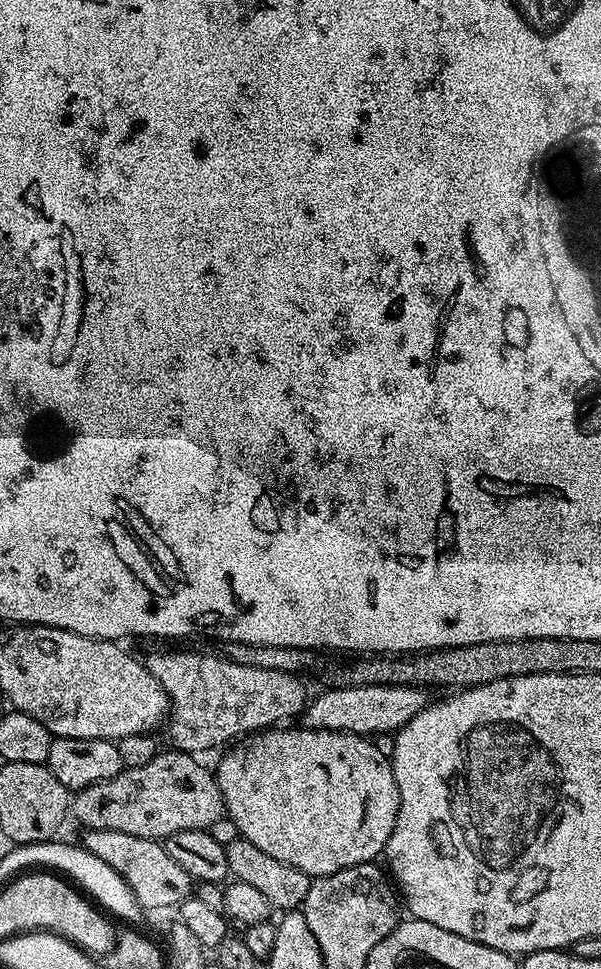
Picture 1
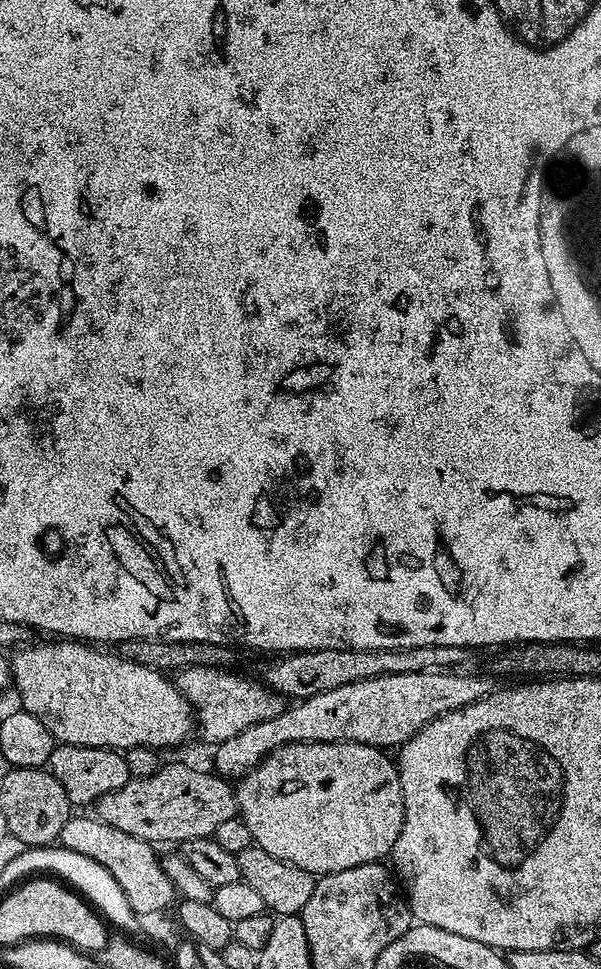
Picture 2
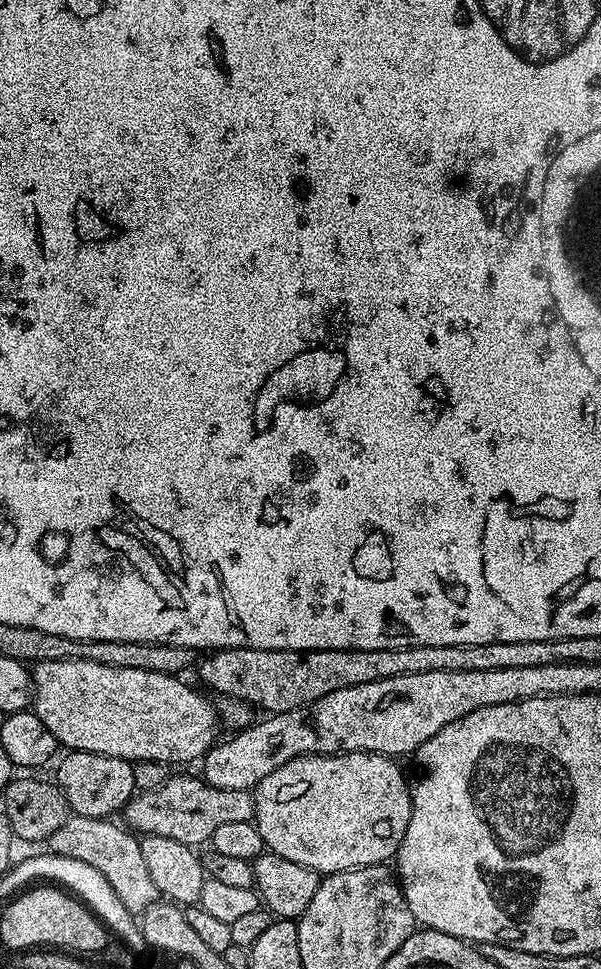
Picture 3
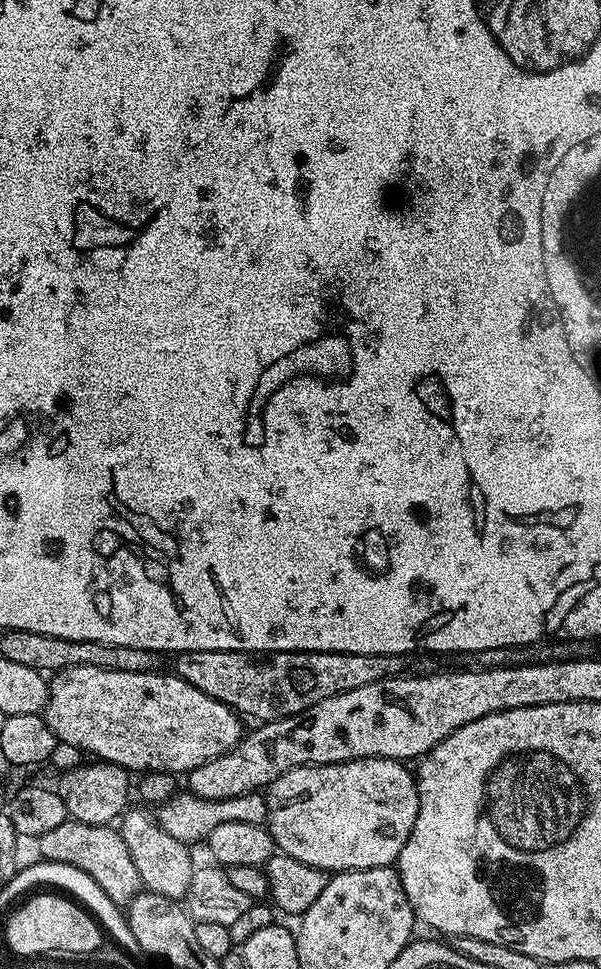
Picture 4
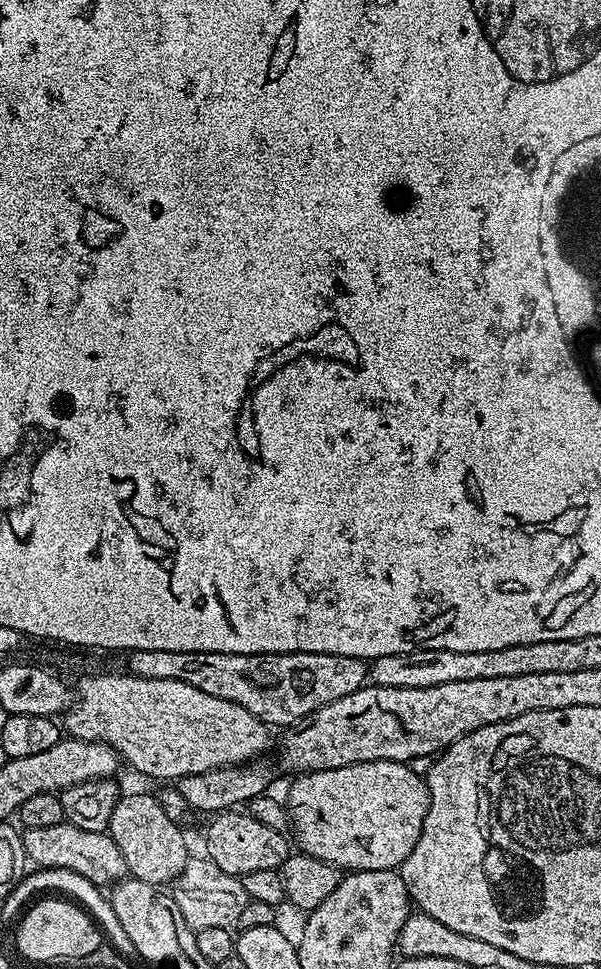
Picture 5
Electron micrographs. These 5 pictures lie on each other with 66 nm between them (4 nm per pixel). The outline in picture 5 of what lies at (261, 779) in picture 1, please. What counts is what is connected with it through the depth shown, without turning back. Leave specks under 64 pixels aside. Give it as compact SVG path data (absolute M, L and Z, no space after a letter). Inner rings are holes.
M375 760L297 775L286 799L295 847L297 844L303 855L330 862L335 868L348 872L399 869L406 858L410 858L410 850L414 850L414 842L418 842L422 834L430 806L425 777L412 768L415 767L398 760Z

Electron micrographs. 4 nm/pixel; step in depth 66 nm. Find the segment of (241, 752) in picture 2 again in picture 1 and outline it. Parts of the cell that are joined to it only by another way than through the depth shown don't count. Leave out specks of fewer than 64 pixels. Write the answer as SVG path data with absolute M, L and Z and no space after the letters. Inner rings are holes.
M391 684L390 686L354 686L353 688L328 688L321 696L313 695L303 713L305 728L325 728L331 732L353 732L355 736L376 738L379 732L395 734L414 714L430 703L423 687Z

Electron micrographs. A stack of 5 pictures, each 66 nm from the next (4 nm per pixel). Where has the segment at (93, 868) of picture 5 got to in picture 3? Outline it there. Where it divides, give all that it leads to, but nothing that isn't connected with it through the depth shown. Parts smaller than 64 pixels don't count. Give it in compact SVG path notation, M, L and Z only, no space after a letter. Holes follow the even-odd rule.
M70 814L54 834L46 842L51 855L62 858L74 858L78 862L86 862L86 866L94 866L106 882L110 882L110 890L118 894L118 902L126 906L133 914L143 914L151 904L161 899L160 891L154 886L154 878L150 878L150 870L146 870L146 861L142 858L140 840L123 823L112 818L99 816L77 816Z

